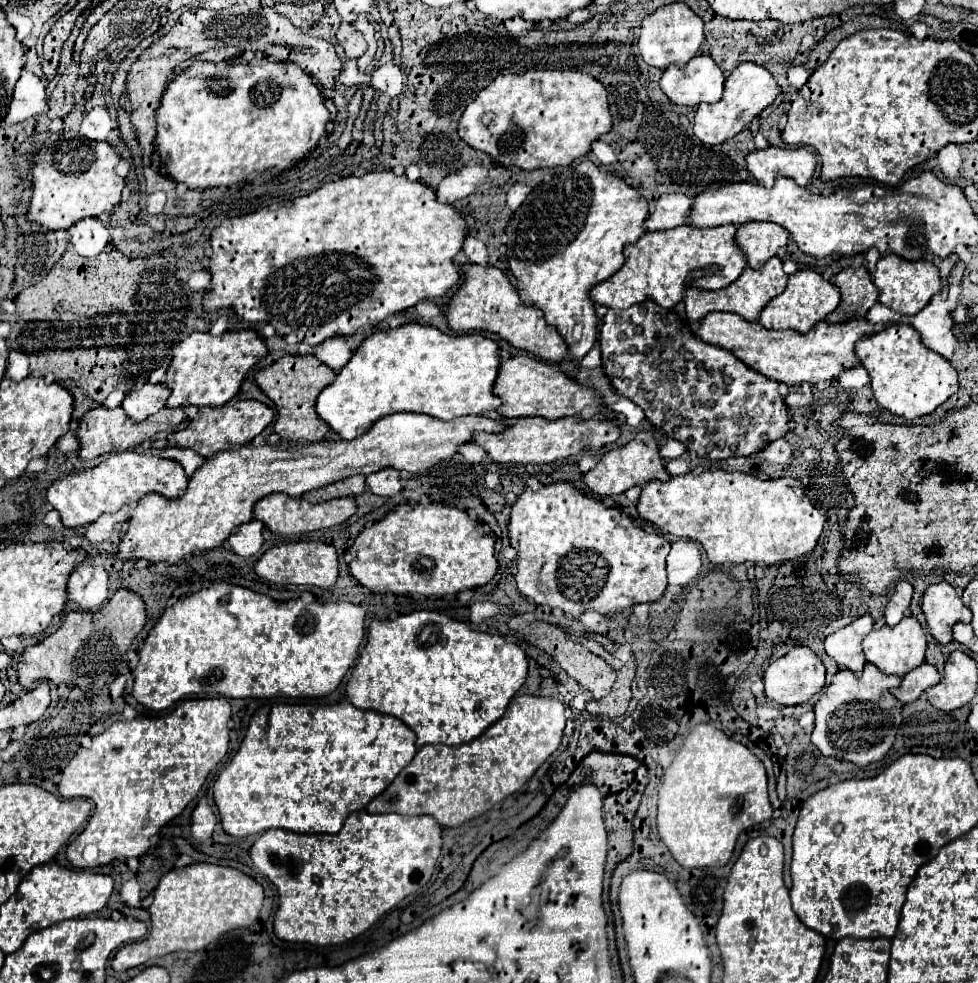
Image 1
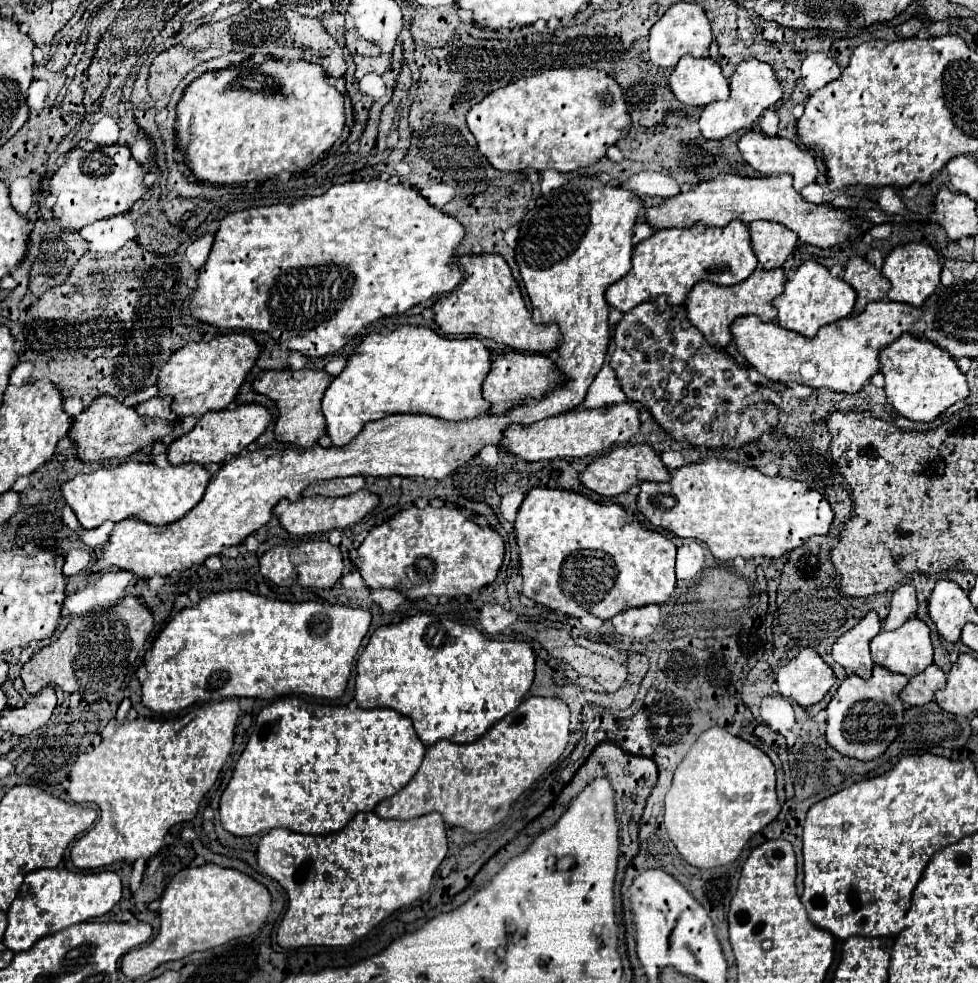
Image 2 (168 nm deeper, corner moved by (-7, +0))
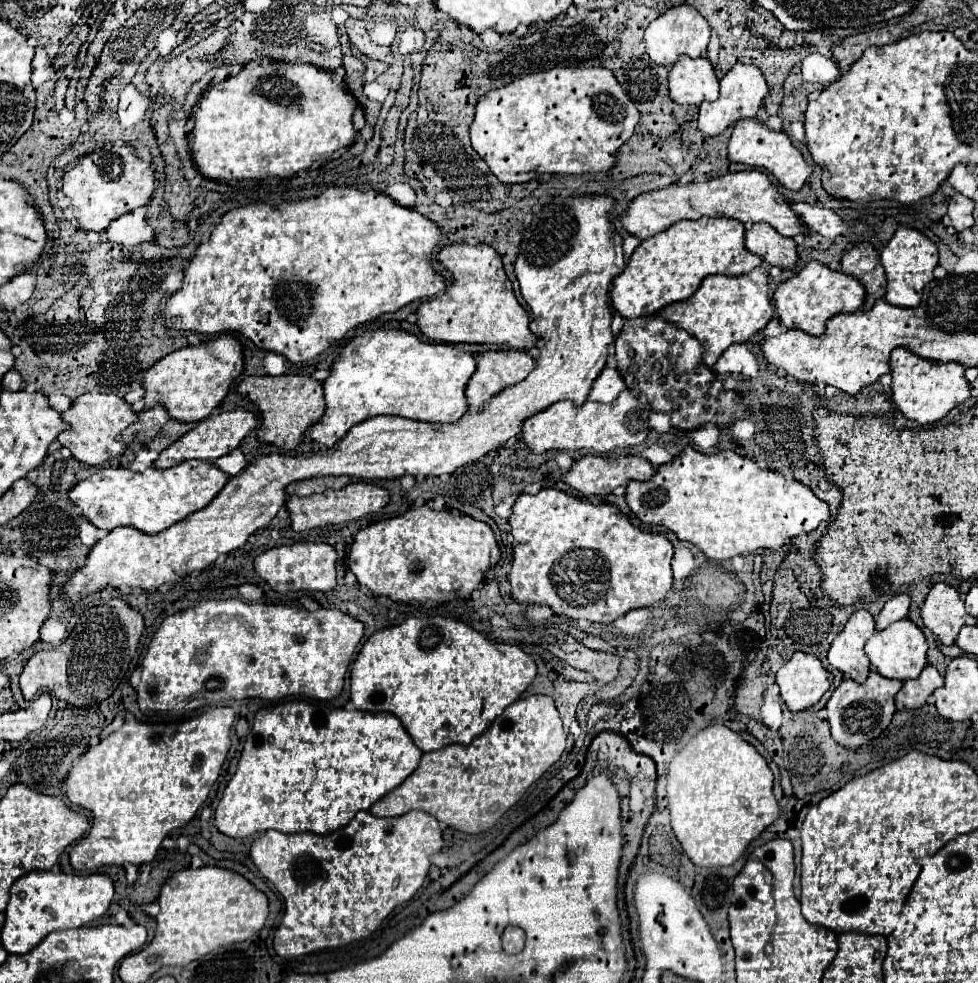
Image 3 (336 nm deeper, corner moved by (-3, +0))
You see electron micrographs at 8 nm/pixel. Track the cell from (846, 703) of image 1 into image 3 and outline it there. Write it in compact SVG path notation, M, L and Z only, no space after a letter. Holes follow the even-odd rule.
M871 670L865 684L857 684L851 678L845 678L833 690L833 696L829 698L829 702L825 706L827 708L827 720L831 724L833 740L837 744L849 748L849 750L869 746L873 742L873 738L877 738L891 724L891 718L893 718L893 714L897 710L893 698L901 690L901 686L903 686L903 682L885 678L885 676L877 674L875 670Z

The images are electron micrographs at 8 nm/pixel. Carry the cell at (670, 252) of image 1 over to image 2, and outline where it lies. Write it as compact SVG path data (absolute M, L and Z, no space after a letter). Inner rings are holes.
M733 220L725 228L697 224L691 228L657 230L653 236L635 246L631 272L619 282L611 284L605 292L605 298L609 306L623 314L643 302L655 300L661 294L667 296L669 304L683 304L685 296L699 280L709 280L721 286L739 284L753 274L757 264L759 260L753 256L749 228L739 220Z

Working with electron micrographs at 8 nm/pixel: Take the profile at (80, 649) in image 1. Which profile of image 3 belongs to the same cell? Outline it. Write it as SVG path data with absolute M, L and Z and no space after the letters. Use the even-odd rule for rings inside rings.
M121 598L87 608L65 642L57 648L39 650L29 658L21 672L23 698L33 700L39 692L49 692L73 706L91 706L109 698L127 674L143 630L145 622L141 612Z

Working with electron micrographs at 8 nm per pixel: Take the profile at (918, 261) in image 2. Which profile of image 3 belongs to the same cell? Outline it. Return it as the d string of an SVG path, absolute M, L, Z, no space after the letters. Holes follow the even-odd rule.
M901 226L893 238L887 242L887 246L881 252L881 264L887 274L887 294L885 300L893 306L917 306L921 302L921 292L927 282L933 280L933 270L937 266L937 246L923 236L921 232L913 228Z

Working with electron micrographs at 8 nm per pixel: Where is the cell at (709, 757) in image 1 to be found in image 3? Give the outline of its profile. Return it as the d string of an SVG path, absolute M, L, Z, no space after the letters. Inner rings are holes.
M713 724L701 730L671 760L667 774L667 802L673 834L695 866L731 866L741 858L747 844L779 816L779 804L773 796L773 774L765 758L737 732L721 724Z

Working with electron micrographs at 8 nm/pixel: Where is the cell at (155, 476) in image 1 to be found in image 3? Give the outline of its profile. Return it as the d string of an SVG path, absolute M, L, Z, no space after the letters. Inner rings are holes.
M205 460L181 462L167 470L151 466L145 472L133 472L129 468L101 468L87 480L77 482L69 490L69 500L81 508L83 516L95 528L113 530L117 526L133 526L145 534L157 534L187 518L191 512L205 508L225 482L227 474Z

